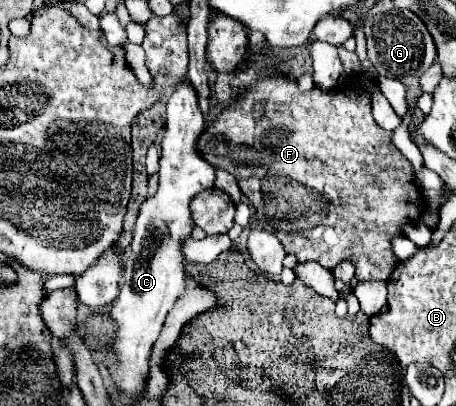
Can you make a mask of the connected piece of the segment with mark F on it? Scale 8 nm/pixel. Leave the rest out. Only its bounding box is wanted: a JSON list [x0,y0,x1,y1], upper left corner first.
[197,75,425,281]

